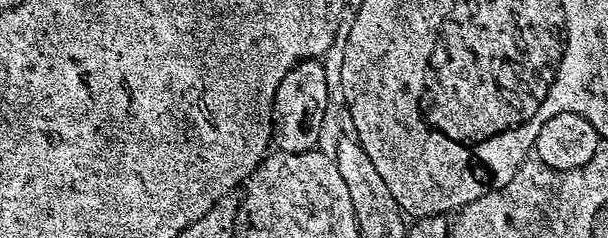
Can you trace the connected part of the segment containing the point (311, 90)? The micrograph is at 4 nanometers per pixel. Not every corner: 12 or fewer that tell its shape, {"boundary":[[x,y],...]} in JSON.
{"boundary":[[299,61],[274,96],[273,144],[311,152],[328,107],[326,66]]}

